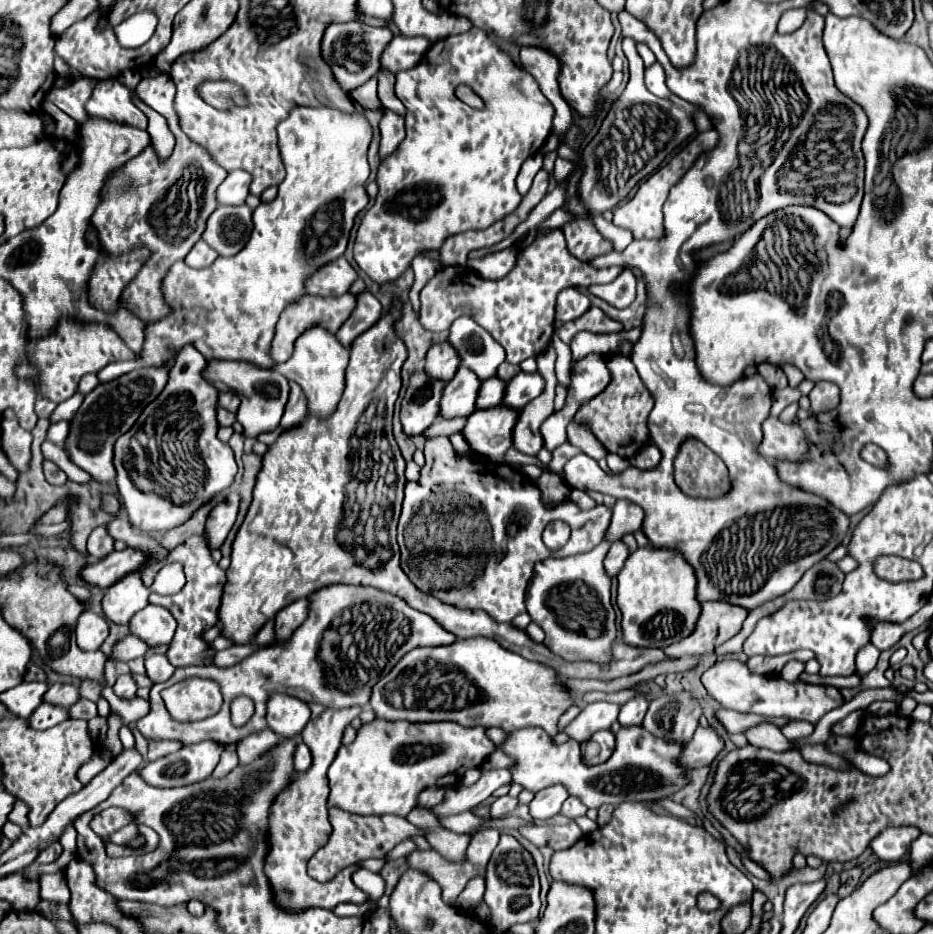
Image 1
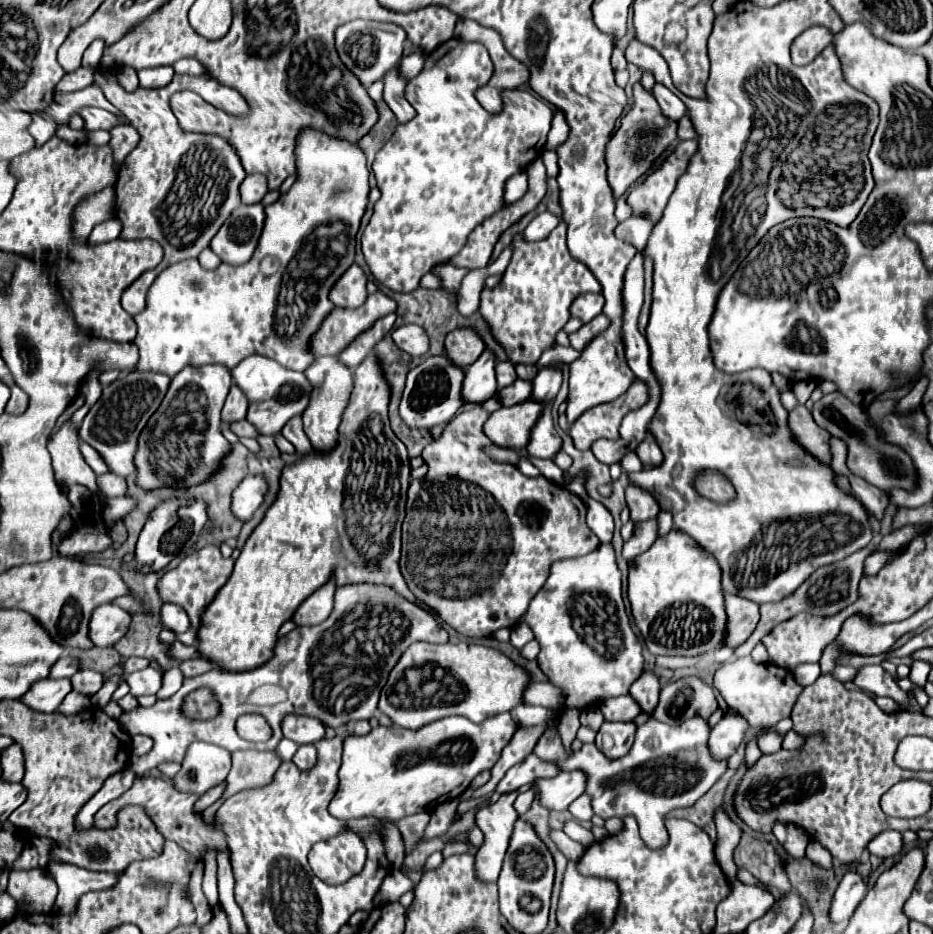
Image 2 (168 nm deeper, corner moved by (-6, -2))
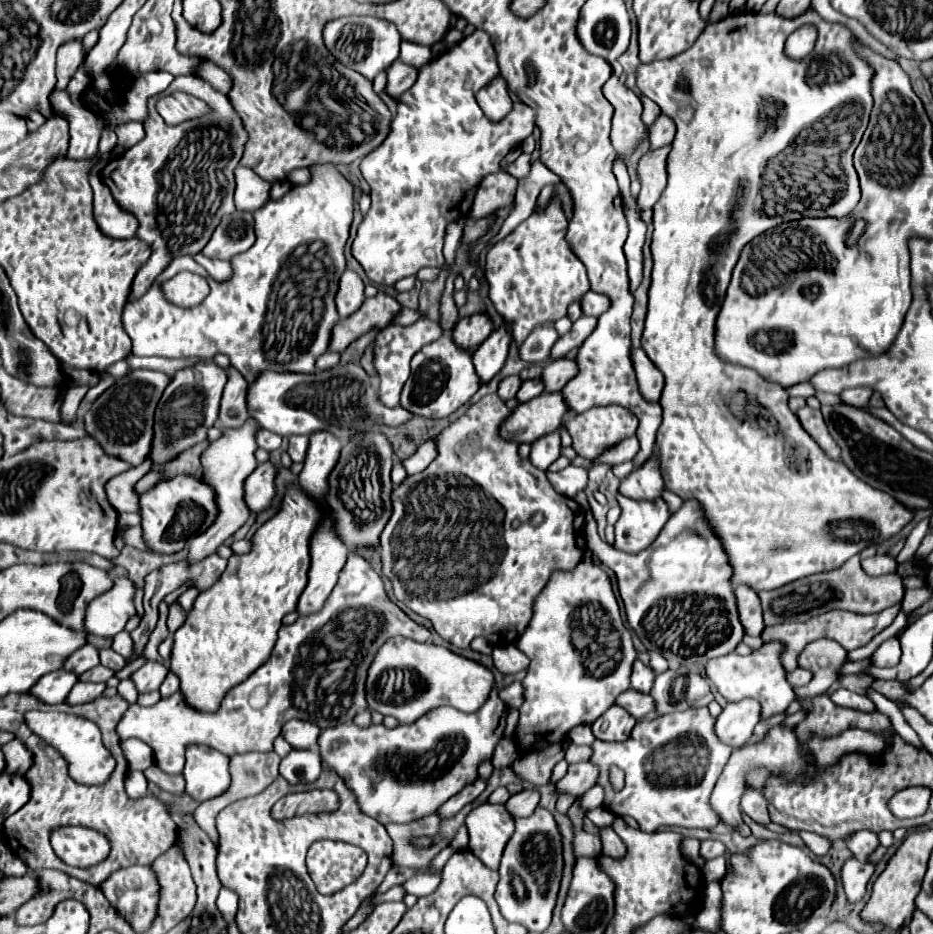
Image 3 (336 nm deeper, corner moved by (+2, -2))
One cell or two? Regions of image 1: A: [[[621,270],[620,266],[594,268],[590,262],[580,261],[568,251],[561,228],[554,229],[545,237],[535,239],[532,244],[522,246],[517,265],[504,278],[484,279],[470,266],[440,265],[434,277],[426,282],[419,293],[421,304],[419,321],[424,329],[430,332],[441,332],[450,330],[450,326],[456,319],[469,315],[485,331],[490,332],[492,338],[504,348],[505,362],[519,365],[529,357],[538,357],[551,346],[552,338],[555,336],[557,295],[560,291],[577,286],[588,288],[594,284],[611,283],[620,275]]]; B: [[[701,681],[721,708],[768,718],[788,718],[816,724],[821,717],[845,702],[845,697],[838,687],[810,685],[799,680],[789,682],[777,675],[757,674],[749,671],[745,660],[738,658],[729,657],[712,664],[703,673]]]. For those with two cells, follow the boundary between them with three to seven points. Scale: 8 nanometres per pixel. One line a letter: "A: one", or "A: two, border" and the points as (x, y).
A: one
B: one

